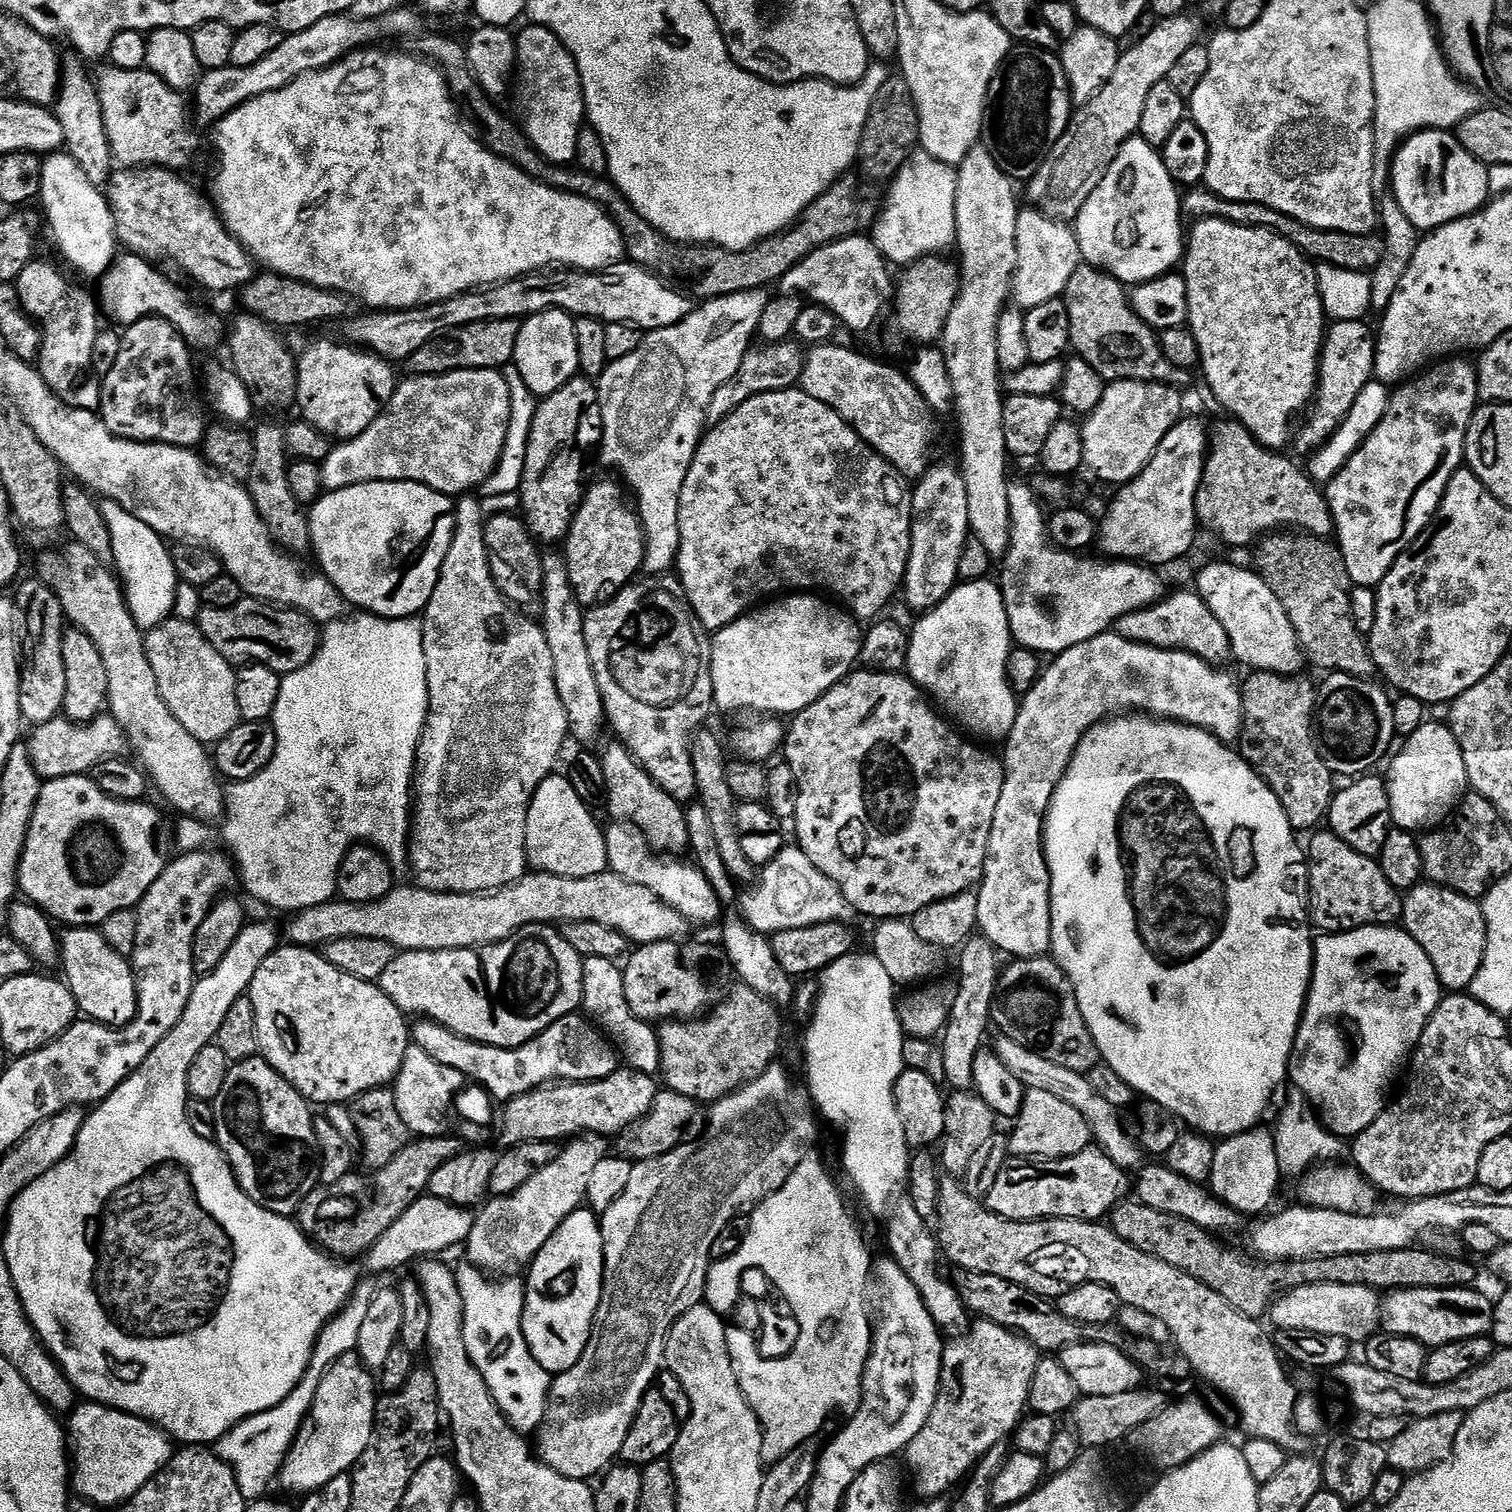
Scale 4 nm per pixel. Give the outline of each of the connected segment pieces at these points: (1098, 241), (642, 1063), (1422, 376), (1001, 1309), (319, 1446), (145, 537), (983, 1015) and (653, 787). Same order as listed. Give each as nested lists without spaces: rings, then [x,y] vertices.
[[[1133,138],[1127,140],[1118,150],[1118,154],[1114,158],[1114,162],[1110,162],[1110,166],[1106,170],[1106,174],[1102,178],[1102,182],[1098,182],[1098,186],[1094,190],[1094,194],[1090,194],[1090,198],[1086,198],[1086,206],[1082,206],[1082,210],[1077,214],[1074,221],[1074,231],[1078,238],[1078,246],[1080,247],[1080,259],[1085,264],[1099,268],[1107,276],[1112,276],[1115,280],[1119,280],[1125,286],[1135,286],[1137,284],[1145,284],[1159,276],[1167,276],[1173,271],[1172,268],[1181,263],[1184,259],[1186,251],[1186,224],[1180,221],[1182,217],[1182,192],[1176,181],[1172,179],[1170,170],[1164,165],[1164,157],[1154,146],[1150,146],[1142,139]]]
[[[606,958],[584,960],[584,1003],[582,1008],[607,1033],[613,1045],[618,1049],[619,1055],[623,1059],[625,1056],[628,1059],[625,1061],[631,1067],[637,1068],[645,1076],[651,1077],[655,1077],[661,1071],[660,1037],[657,1029],[649,1021],[640,1020],[630,1010],[630,1006],[626,1002],[624,974],[617,961]]]
[[[1448,358],[1443,362],[1433,363],[1427,370],[1421,371],[1419,374],[1405,380],[1403,384],[1399,385],[1399,387],[1389,395],[1388,409],[1382,420],[1378,422],[1378,426],[1376,426],[1370,436],[1362,442],[1359,450],[1342,466],[1337,476],[1326,484],[1326,499],[1328,509],[1332,511],[1334,540],[1339,547],[1342,558],[1346,562],[1348,576],[1355,587],[1375,589],[1380,585],[1382,578],[1386,578],[1390,566],[1394,566],[1396,559],[1416,541],[1418,534],[1422,534],[1425,528],[1432,523],[1433,516],[1435,516],[1438,509],[1440,509],[1440,503],[1442,502],[1444,491],[1450,482],[1450,478],[1465,463],[1464,443],[1468,437],[1468,428],[1472,425],[1472,415],[1476,413],[1478,401],[1480,400],[1480,383],[1476,377],[1476,368],[1473,367],[1473,365],[1468,365],[1464,360],[1467,359]]]
[[[957,1267],[953,1269],[953,1273],[953,1276],[950,1276],[950,1283],[954,1285],[956,1293],[963,1298],[965,1307],[973,1315],[1018,1332],[1027,1337],[1043,1353],[1056,1354],[1061,1349],[1081,1343],[1086,1339],[1091,1343],[1114,1346],[1115,1349],[1122,1351],[1135,1361],[1141,1369],[1147,1373],[1148,1371],[1155,1372],[1162,1378],[1184,1380],[1193,1373],[1192,1364],[1175,1347],[1164,1346],[1146,1338],[1134,1338],[1132,1335],[1126,1334],[1125,1330],[1118,1326],[1119,1323],[1084,1327],[1063,1316],[1057,1307],[1045,1297],[1028,1291],[1016,1283],[1007,1282],[998,1275],[982,1275],[980,1272],[970,1272]]]
[[[355,1351],[339,1356],[320,1379],[312,1411],[280,1465],[278,1484],[288,1492],[307,1494],[326,1486],[330,1478],[351,1473],[376,1429],[377,1407],[378,1380],[373,1369]]]
[[[101,499],[99,506],[102,518],[106,518],[106,526],[110,530],[110,560],[124,589],[124,600],[128,603],[130,614],[140,629],[157,628],[173,615],[178,585],[177,561],[172,561],[165,537],[159,536],[150,526],[146,526],[146,522],[134,518],[130,510],[113,500]]]
[[[973,935],[959,949],[960,989],[955,989],[952,998],[952,1010],[948,1015],[948,1025],[942,1033],[942,1047],[945,1056],[945,1081],[956,1090],[968,1090],[973,1087],[974,1064],[976,1055],[982,1051],[980,1044],[988,1032],[988,1024],[993,1023],[992,1010],[996,999],[996,988],[1000,985],[1002,971],[998,949],[983,936]]]
[[[613,742],[600,756],[600,765],[606,774],[608,802],[606,812],[620,822],[633,824],[648,839],[649,845],[660,854],[684,854],[690,848],[688,823],[684,817],[685,809],[681,801],[670,798],[650,774],[640,767],[630,750],[619,742]]]

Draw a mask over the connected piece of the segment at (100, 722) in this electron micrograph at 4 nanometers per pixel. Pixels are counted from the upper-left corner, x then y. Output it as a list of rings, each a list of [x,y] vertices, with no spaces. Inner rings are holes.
[[[101,714],[91,723],[73,723],[67,718],[57,718],[39,725],[32,740],[27,741],[28,753],[41,781],[91,773],[95,764],[103,760],[120,758],[126,752],[126,737],[111,714]]]

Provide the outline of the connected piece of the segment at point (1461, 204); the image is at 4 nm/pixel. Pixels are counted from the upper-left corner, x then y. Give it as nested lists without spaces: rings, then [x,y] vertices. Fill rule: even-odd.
[[[1425,129],[1406,138],[1392,157],[1391,193],[1395,196],[1402,211],[1413,223],[1413,226],[1418,228],[1421,233],[1427,234],[1433,228],[1441,228],[1444,224],[1474,214],[1489,203],[1488,169],[1487,165],[1478,162],[1461,146],[1461,142],[1457,139],[1455,133],[1447,129]],[[1420,160],[1464,160],[1465,166],[1472,168],[1472,172],[1455,172],[1452,168],[1416,168],[1419,166]]]

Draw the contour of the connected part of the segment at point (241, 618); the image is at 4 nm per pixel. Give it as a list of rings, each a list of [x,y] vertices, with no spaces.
[[[245,598],[226,610],[201,607],[198,627],[202,635],[233,666],[261,664],[281,674],[293,674],[316,657],[322,643],[322,628],[305,612],[281,608],[262,600]]]

